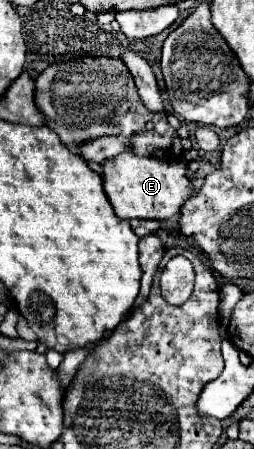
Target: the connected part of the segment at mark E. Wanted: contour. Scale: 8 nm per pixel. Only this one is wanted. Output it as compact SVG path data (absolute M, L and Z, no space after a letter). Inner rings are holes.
M124 152L112 160L102 162L102 182L108 200L116 216L124 220L152 218L168 220L180 212L182 204L192 196L192 182L186 178L186 166L180 162L164 162L156 158L142 158L132 152Z

